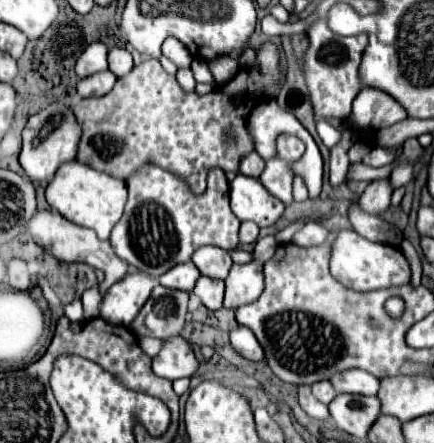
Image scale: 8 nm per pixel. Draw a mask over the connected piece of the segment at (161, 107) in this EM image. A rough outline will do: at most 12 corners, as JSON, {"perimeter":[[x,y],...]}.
{"perimeter":[[279,49],[203,97],[159,61],[73,105],[77,159],[123,181],[157,163],[203,195],[239,171]]}

